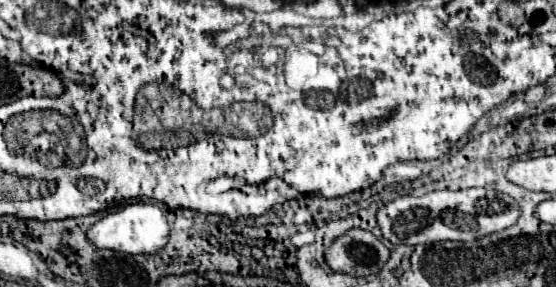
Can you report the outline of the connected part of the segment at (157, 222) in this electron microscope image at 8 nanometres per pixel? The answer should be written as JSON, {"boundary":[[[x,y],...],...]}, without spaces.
{"boundary":[[[132,203],[116,213],[102,217],[88,229],[88,239],[100,249],[112,249],[122,253],[158,253],[168,241],[168,223],[164,213],[152,203]]]}

